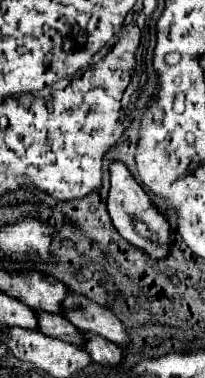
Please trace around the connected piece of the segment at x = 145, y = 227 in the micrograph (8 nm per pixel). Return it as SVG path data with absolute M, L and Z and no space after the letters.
M114 162L110 166L110 196L108 196L108 212L114 222L118 234L132 244L134 248L142 250L150 258L164 260L170 256L170 224L164 212L148 198L142 186L132 178L130 170L122 162Z

